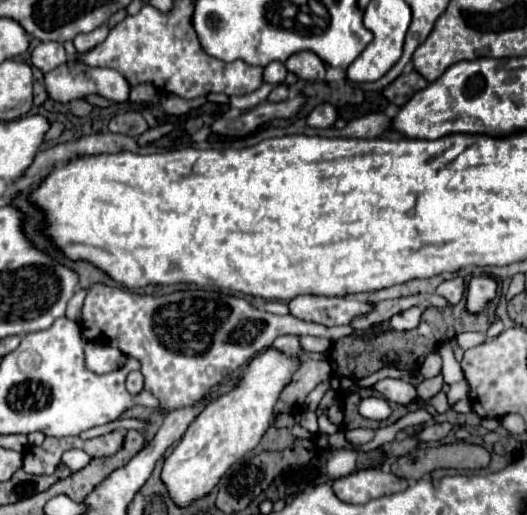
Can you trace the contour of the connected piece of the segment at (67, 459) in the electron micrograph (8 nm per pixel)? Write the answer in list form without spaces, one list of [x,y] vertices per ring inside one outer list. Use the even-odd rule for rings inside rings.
[[[70,449],[62,455],[62,465],[66,465],[72,473],[76,473],[78,469],[84,469],[88,463],[90,463],[90,457],[82,449]]]

